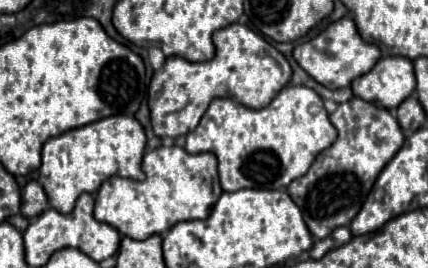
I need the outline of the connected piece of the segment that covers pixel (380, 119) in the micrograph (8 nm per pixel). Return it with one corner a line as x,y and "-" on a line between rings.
357,96
339,104
339,108
329,114
329,118
339,132
337,140
315,158
307,174
295,178
287,186
291,200
299,206
305,224
315,238
325,238
335,228
351,224
369,196
377,174
405,140
397,118
389,110
377,108

